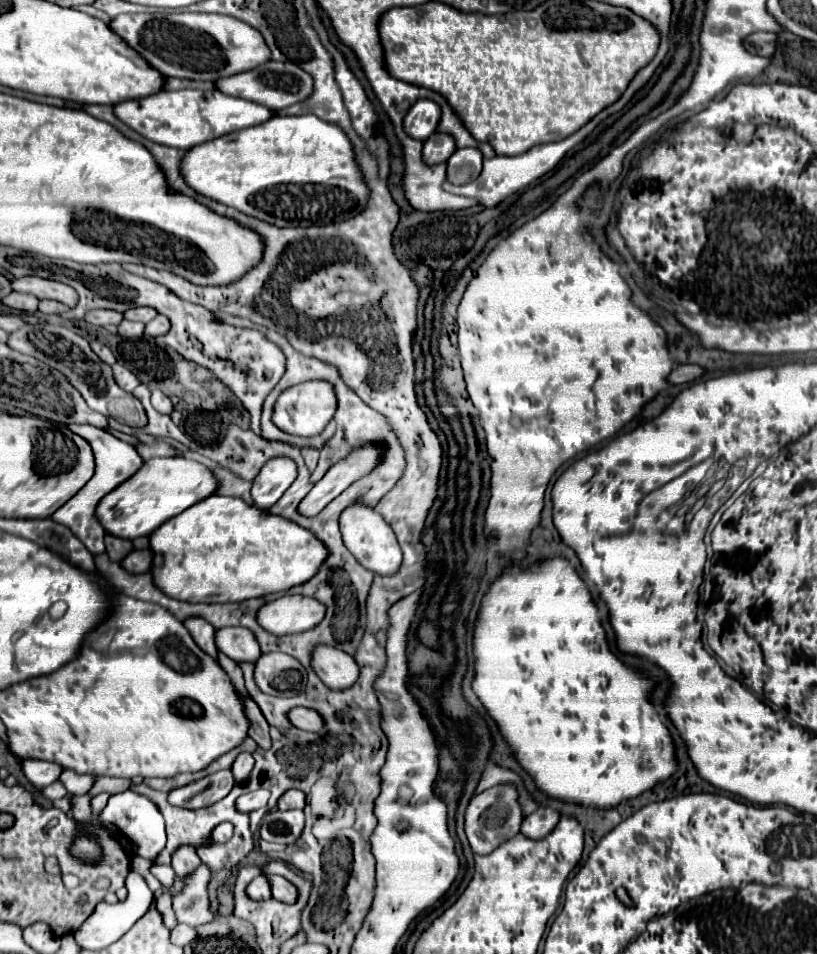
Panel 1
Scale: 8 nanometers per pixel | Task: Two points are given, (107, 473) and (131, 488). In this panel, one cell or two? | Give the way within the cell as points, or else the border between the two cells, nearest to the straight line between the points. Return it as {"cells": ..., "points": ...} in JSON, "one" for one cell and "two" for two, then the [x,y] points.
{"cells":"two","points":[[107,534],[96,517],[98,503],[110,491],[116,489],[120,483],[133,477],[134,473],[145,462]]}

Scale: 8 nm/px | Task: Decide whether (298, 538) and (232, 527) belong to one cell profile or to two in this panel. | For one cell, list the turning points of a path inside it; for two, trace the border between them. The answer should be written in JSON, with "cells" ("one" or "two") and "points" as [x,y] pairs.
{"cells":"one","points":[[275,549]]}

